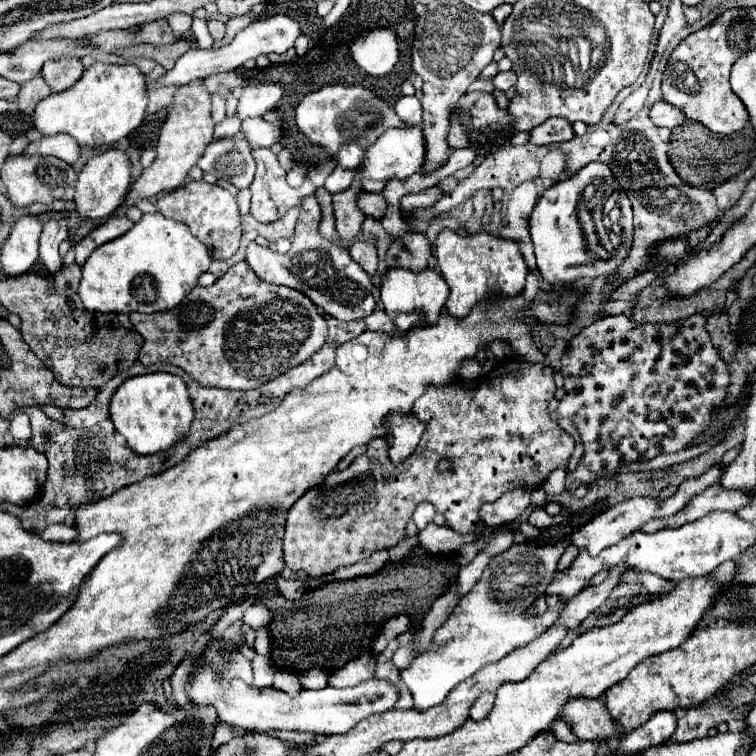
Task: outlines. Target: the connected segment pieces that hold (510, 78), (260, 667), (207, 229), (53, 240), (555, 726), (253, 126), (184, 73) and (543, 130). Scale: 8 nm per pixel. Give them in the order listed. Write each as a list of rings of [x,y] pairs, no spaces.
[[[509,70],[509,72],[499,72],[499,74],[493,78],[493,84],[495,84],[495,90],[505,92],[505,90],[509,90],[509,88],[515,84],[515,80],[517,80],[515,72]]]
[[[255,656],[253,660],[253,684],[255,686],[271,686],[273,684],[275,668],[269,656]]]
[[[191,180],[191,182],[183,184],[181,188],[177,188],[175,192],[161,196],[157,200],[157,210],[167,218],[173,218],[177,222],[187,224],[191,234],[207,246],[209,256],[213,260],[227,260],[239,248],[241,214],[239,214],[237,198],[229,190],[225,190],[217,184],[207,184],[203,180],[201,182]]]
[[[53,220],[41,232],[39,260],[51,276],[61,270],[61,256],[59,256],[57,248],[63,240],[67,240],[67,222],[65,220]]]
[[[553,720],[553,724],[549,726],[549,730],[553,730],[559,740],[565,740],[565,742],[575,740],[575,734],[571,732],[571,728],[567,728],[567,724],[563,724],[563,720]]]
[[[247,118],[241,122],[241,134],[249,142],[249,146],[271,146],[279,142],[281,130],[265,122],[263,118]]]
[[[271,16],[271,18],[265,18],[265,20],[257,20],[257,22],[251,22],[245,30],[241,30],[231,44],[227,46],[221,46],[221,48],[213,48],[213,50],[189,50],[185,52],[177,64],[167,70],[161,78],[157,80],[147,80],[145,82],[145,88],[147,92],[151,90],[159,90],[159,88],[165,88],[165,86],[183,86],[183,84],[189,84],[191,80],[197,80],[197,78],[207,78],[211,74],[217,74],[217,72],[229,72],[229,70],[235,70],[239,68],[243,62],[247,62],[249,58],[257,58],[259,54],[283,54],[287,52],[293,42],[297,40],[297,36],[301,34],[301,28],[299,24],[289,18],[289,16]]]
[[[551,118],[551,120],[545,120],[543,124],[535,126],[529,132],[529,136],[531,136],[529,138],[531,144],[549,146],[549,144],[559,144],[559,142],[565,142],[565,140],[575,138],[575,132],[573,132],[573,126],[571,126],[569,120]]]

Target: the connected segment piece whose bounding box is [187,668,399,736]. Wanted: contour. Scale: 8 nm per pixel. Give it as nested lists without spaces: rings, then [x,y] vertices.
[[[201,668],[187,688],[187,698],[195,704],[213,704],[217,708],[219,720],[229,722],[235,728],[249,732],[269,732],[269,730],[295,730],[309,734],[347,734],[363,718],[387,712],[399,700],[399,688],[391,680],[371,678],[353,688],[333,688],[325,686],[321,690],[301,690],[297,696],[289,696],[277,688],[255,688],[241,680],[221,680],[211,668]]]

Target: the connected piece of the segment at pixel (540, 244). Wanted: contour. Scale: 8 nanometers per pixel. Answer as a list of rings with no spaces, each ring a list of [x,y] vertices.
[[[589,162],[571,178],[543,192],[529,216],[537,268],[549,284],[613,276],[633,244],[633,210],[627,194],[601,162]]]

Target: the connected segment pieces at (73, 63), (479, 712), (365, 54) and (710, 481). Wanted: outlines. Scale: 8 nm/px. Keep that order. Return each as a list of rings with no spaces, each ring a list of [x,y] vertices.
[[[57,58],[57,60],[47,60],[43,64],[41,76],[49,84],[51,92],[63,92],[71,88],[81,76],[85,68],[79,58]]]
[[[495,694],[479,696],[479,700],[475,700],[475,704],[471,706],[469,718],[471,718],[471,720],[475,720],[475,722],[485,720],[485,718],[487,718],[487,714],[491,712],[491,708],[493,708],[493,700],[495,700]]]
[[[389,28],[363,32],[353,42],[351,56],[367,74],[385,76],[391,72],[399,58],[397,38]]]
[[[713,464],[709,466],[703,474],[699,476],[691,476],[687,480],[683,480],[679,486],[677,486],[677,492],[671,494],[669,498],[653,498],[653,496],[637,496],[637,498],[631,498],[631,500],[625,500],[613,508],[609,508],[607,512],[603,512],[601,516],[597,516],[595,520],[587,522],[583,528],[579,528],[573,536],[571,536],[571,542],[577,544],[577,548],[587,548],[593,556],[599,554],[603,548],[609,548],[613,544],[617,544],[619,540],[623,540],[627,534],[635,532],[637,528],[641,528],[643,524],[647,524],[649,520],[667,520],[671,516],[675,516],[679,510],[683,510],[695,496],[699,496],[701,492],[705,492],[707,488],[715,486],[721,482],[725,474],[725,468],[721,464]]]

